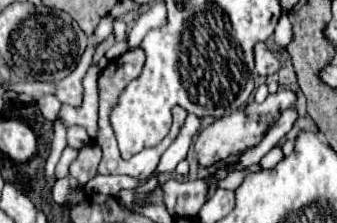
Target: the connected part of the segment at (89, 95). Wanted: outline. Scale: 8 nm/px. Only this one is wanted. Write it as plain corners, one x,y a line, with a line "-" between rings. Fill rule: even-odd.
92,64
84,76
84,102
80,108
72,108
72,106
62,106
60,116
64,116
66,126
72,124
80,124
88,130
88,136
94,140
98,136
98,88
96,88
96,80
98,80
100,68
96,64

